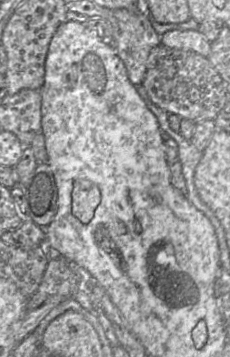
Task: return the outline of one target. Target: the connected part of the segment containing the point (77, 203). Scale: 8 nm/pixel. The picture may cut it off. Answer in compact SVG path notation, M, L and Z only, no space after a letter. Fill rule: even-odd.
M78 179L73 184L71 198L72 214L84 224L91 221L101 200L98 186L88 179Z

